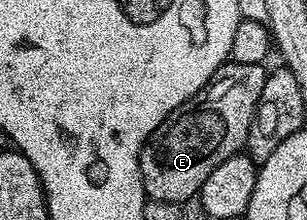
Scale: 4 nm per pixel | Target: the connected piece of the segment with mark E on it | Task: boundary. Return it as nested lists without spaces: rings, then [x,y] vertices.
[[[264,63],[222,64],[199,94],[176,108],[149,136],[141,151],[141,177],[150,200],[184,204],[200,193],[211,170],[246,147],[252,116],[267,75]]]

